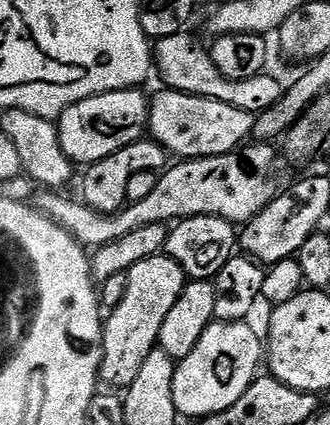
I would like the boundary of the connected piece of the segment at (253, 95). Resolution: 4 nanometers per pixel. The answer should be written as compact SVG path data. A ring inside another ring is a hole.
M191 33L173 35L157 40L152 47L152 63L156 68L156 75L163 79L165 86L172 91L183 91L189 95L208 97L216 101L224 101L224 105L232 105L236 109L244 109L253 113L267 111L280 101L284 90L281 83L271 73L263 73L256 77L248 77L244 81L232 81L216 69L212 61L207 44L201 43Z

